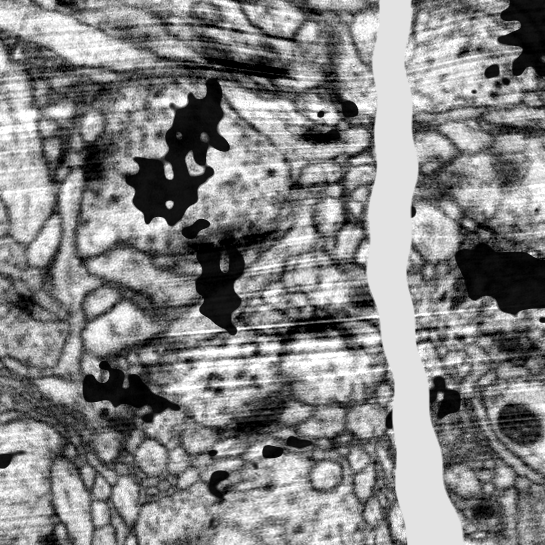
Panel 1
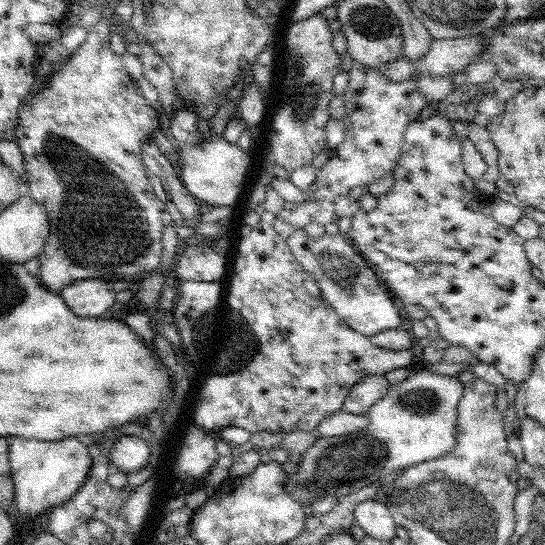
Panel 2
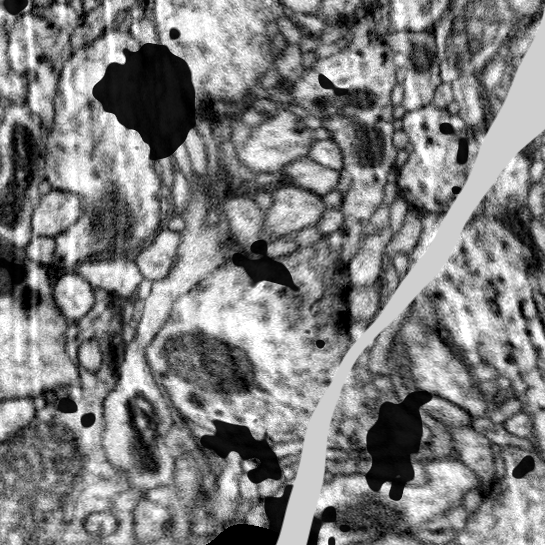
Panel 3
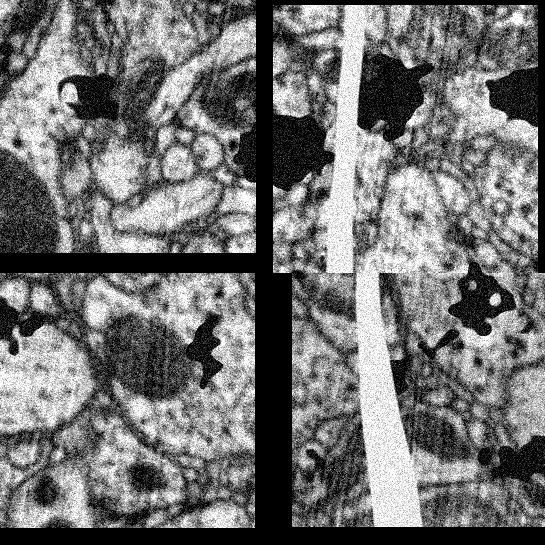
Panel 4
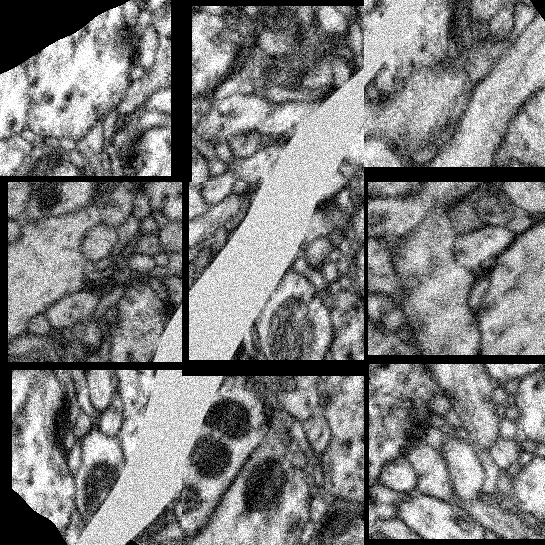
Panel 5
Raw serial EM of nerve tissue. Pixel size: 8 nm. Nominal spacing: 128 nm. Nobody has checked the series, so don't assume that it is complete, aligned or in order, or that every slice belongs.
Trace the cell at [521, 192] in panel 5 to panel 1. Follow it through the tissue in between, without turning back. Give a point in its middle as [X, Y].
[279, 16]

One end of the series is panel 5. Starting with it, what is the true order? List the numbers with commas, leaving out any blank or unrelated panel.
5, 4, 2, 3, 1

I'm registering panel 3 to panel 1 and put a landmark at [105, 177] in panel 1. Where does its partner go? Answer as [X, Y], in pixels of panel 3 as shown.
[298, 427]

